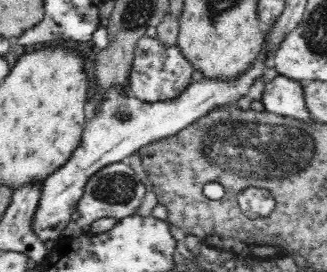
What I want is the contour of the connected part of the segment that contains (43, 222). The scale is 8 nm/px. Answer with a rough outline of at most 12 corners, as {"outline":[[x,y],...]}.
{"outline":[[264,39],[234,77],[144,103],[111,88],[71,158],[43,182],[35,233],[58,241],[97,171],[247,96]]}

